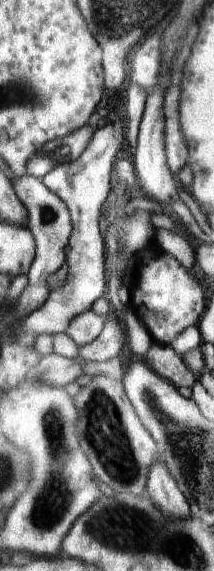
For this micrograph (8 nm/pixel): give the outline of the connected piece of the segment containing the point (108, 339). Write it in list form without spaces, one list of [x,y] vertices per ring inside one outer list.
[[[107,318],[104,333],[94,343],[80,348],[80,355],[88,361],[112,361],[124,351],[125,342],[129,343],[125,325],[120,325],[115,319]]]

